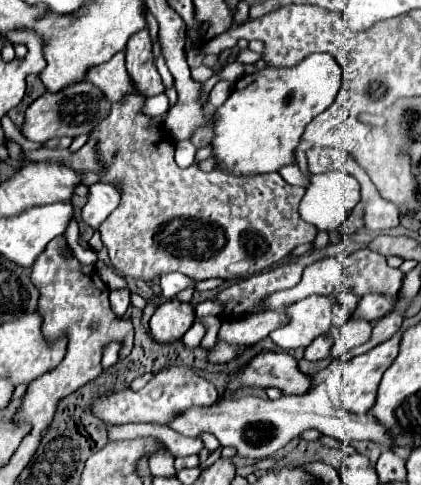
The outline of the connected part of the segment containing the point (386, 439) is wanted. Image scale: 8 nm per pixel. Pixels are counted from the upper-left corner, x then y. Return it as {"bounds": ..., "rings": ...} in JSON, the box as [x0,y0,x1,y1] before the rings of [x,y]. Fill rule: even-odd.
{"bounds":[170,384,396,460],"rings":[[[318,384],[304,396],[280,396],[278,400],[264,400],[256,396],[222,398],[210,408],[190,408],[190,412],[182,412],[178,420],[170,422],[170,428],[190,438],[196,438],[202,432],[210,432],[224,448],[230,446],[238,456],[244,456],[248,460],[268,458],[308,428],[314,428],[326,436],[334,436],[346,444],[354,440],[368,440],[384,442],[390,448],[396,446],[394,440],[390,440],[390,432],[386,432],[386,428],[382,428],[382,424],[378,424],[372,414],[354,416],[352,412],[346,412],[346,408],[334,408],[324,384]]]}

